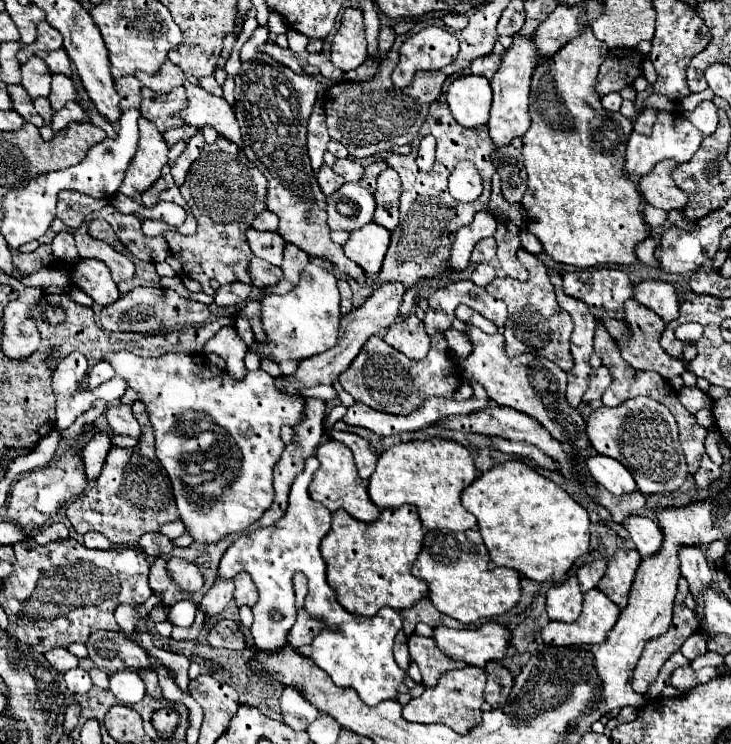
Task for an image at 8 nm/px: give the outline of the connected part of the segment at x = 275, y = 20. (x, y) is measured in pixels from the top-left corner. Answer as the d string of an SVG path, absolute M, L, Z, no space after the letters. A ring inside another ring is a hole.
M271 12L269 16L269 30L275 34L285 34L287 32L287 22L281 18L279 12Z

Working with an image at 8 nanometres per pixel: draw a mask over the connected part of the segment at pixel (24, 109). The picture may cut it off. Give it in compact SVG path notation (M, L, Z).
M19 84L17 86L9 86L9 92L11 92L11 98L13 98L15 112L19 112L25 122L35 124L37 128L41 128L43 126L43 118L37 114L37 110L33 106L33 98Z

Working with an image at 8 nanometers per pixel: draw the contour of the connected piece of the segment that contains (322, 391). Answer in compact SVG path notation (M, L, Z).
M321 384L321 386L311 386L311 388L303 386L299 392L301 392L301 396L305 396L305 398L319 398L319 400L325 400L325 402L337 398L335 388L333 388L333 386L323 386L323 384Z

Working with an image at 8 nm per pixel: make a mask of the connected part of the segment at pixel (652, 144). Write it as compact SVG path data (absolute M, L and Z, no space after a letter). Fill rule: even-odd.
M659 112L657 122L653 126L653 134L651 136L643 136L633 132L629 136L627 142L627 150L625 150L625 164L623 164L623 172L633 178L639 180L641 176L649 174L653 170L653 166L665 158L685 158L691 160L691 156L697 152L701 140L703 140L703 132L699 132L687 118L683 118L679 112Z

